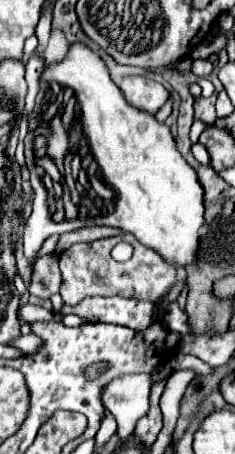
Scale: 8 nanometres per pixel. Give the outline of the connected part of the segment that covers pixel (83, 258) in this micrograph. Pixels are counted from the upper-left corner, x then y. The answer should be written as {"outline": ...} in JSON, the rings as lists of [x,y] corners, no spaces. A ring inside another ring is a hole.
{"outline":[[[120,233],[108,239],[98,239],[92,241],[90,245],[82,245],[82,243],[72,245],[60,255],[60,273],[62,273],[60,295],[66,305],[78,305],[86,295],[88,297],[120,295],[120,297],[134,297],[134,299],[146,299],[158,303],[176,281],[176,267],[168,265],[168,261],[164,261],[164,257],[160,257],[154,249],[140,245],[140,241],[136,241],[136,237],[128,233]],[[120,241],[128,241],[134,247],[134,255],[126,263],[116,263],[110,257],[112,247]]]}

